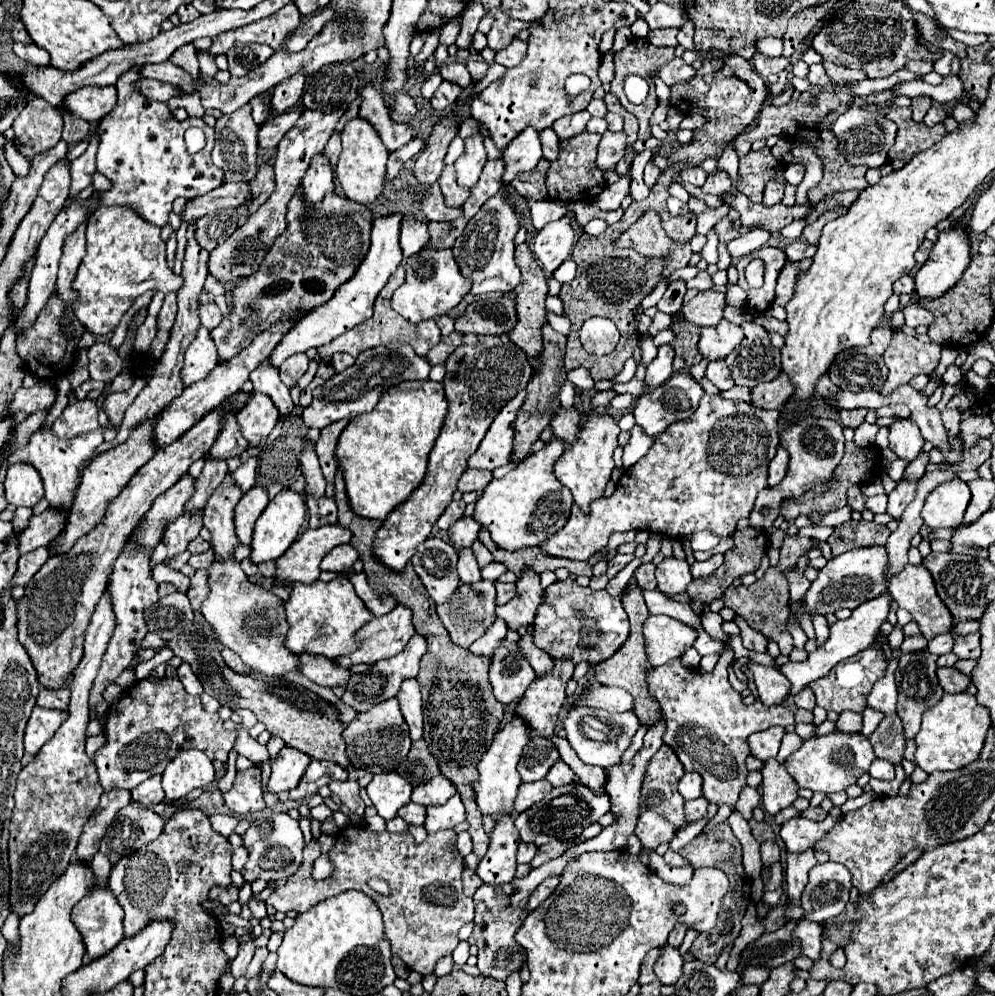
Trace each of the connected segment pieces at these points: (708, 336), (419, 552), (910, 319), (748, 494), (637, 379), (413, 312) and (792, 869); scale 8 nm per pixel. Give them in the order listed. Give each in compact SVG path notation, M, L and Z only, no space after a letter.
M721 320L717 326L711 328L701 328L701 338L699 338L699 352L707 362L713 360L723 360L729 356L729 352L735 350L743 340L743 332L737 324Z
M427 538L419 544L411 564L435 604L445 604L461 586L457 576L457 552L441 538Z
M909 304L903 308L903 314L905 314L905 324L911 326L911 328L917 328L917 326L931 326L933 324L933 314L919 306L919 304Z
M705 394L699 408L689 420L673 424L669 432L655 436L649 452L631 468L623 472L617 482L617 490L609 498L595 500L591 512L583 514L579 506L573 506L569 522L541 544L545 554L563 556L571 560L587 560L597 550L607 546L611 532L645 530L651 534L663 534L667 538L685 538L701 530L709 530L717 536L731 536L735 524L747 518L753 510L759 490L767 488L767 470L779 446L779 412L761 410L743 400L725 400L721 396Z
M639 364L639 368L637 368L637 372L635 372L635 376L633 376L633 380L631 382L627 382L627 384L615 384L613 386L613 390L617 390L617 392L629 392L631 396L635 396L635 398L639 398L645 390L647 390L647 384L645 384L645 366L643 364Z
M421 250L413 254L409 260L405 260L405 270L407 280L393 294L391 306L409 322L421 322L427 318L435 318L439 314L447 314L469 292L469 280L461 276L461 270L451 250Z
M807 850L801 854L787 854L787 864L785 864L787 894L789 894L789 900L797 906L801 906L801 892L805 890L807 874L815 864L817 864L817 858L813 850Z

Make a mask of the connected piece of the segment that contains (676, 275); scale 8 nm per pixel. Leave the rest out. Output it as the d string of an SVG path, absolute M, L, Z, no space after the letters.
M687 266L685 268L677 269L671 274L670 282L672 283L680 278L688 281L696 276L699 273L699 269L696 266Z

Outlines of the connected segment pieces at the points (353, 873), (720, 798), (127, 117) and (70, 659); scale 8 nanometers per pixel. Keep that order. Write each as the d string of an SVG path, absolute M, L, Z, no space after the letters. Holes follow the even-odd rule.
M349 826L339 830L337 842L329 850L329 858L335 866L333 874L325 880L315 880L311 876L315 860L321 856L317 842L309 842L303 850L303 860L299 870L289 876L285 886L279 886L267 900L275 910L287 912L307 912L311 906L327 900L345 890L361 890L371 896L379 910L383 912L385 936L391 942L391 952L399 956L405 966L423 976L433 974L433 968L439 958L451 956L459 944L459 930L463 924L473 920L475 908L473 900L463 896L461 872L463 856L451 854L445 850L447 842L455 842L457 832L435 832L429 834L425 842L415 844L411 834L393 834L393 832L371 832L363 826ZM369 878L387 880L391 894L383 896L369 888Z
M721 654L715 672L701 676L693 670L683 668L679 660L671 660L669 664L651 668L649 692L657 696L667 718L667 732L663 736L665 744L677 752L685 770L701 774L703 798L717 806L727 804L735 808L741 790L747 786L747 736L771 726L795 724L795 716L787 706L765 706L759 700L745 706L739 692L735 692L727 680L727 668L731 662L731 654Z
M131 68L129 72L125 72L119 78L119 82L117 82L117 92L119 92L117 106L105 118L101 118L99 124L97 124L97 136L99 136L97 172L105 174L113 182L113 188L109 192L103 192L103 204L131 206L147 222L153 222L157 226L165 226L169 222L167 216L171 212L171 204L177 196L197 198L201 194L207 194L207 192L215 190L217 186L223 184L223 170L217 168L211 162L211 150L213 150L213 144L215 144L213 128L209 128L199 118L187 118L185 122L175 120L165 102L153 102L153 100L147 100L145 96L141 96L135 90L135 80L139 80L139 68ZM191 126L199 126L207 136L205 148L197 154L189 154L187 148L185 148L185 142L183 142L183 134Z
M235 392L219 408L205 414L179 440L165 448L159 448L157 454L131 478L125 490L113 500L103 522L97 524L89 534L81 536L67 554L55 554L53 558L49 558L35 576L33 594L27 590L25 596L17 600L19 642L31 656L33 666L39 674L39 682L45 688L61 688L77 668L83 652L85 628L89 626L95 606L103 590L107 588L109 568L113 566L113 560L117 560L117 556L121 554L121 548L125 546L129 534L149 512L153 500L167 488L171 488L183 474L187 474L189 466L195 460L203 458L209 452L223 428L223 418L229 412L237 414L243 404L247 404L249 394L251 392Z

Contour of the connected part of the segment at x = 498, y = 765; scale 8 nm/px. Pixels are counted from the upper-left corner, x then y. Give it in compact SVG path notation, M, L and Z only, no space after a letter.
M515 718L511 722L505 724L505 728L501 732L497 732L493 744L487 748L487 752L481 756L477 770L479 770L479 780L473 784L475 786L475 794L477 794L477 804L479 810L487 816L491 816L493 820L501 820L501 816L511 816L515 812L515 798L521 786L521 778L515 770L521 750L523 746L529 742L529 728L525 726L523 720Z

